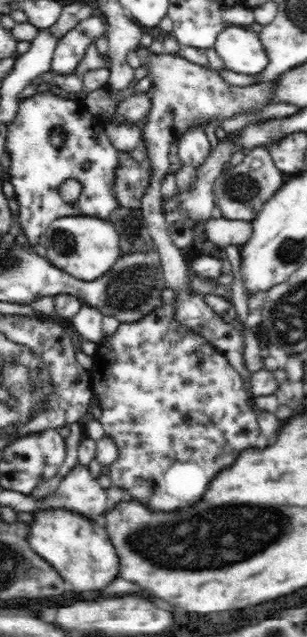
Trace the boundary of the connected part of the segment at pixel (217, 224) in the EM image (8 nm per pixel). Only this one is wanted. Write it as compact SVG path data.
M211 217L205 222L205 232L208 240L225 249L229 245L245 244L253 234L253 225L252 221Z

